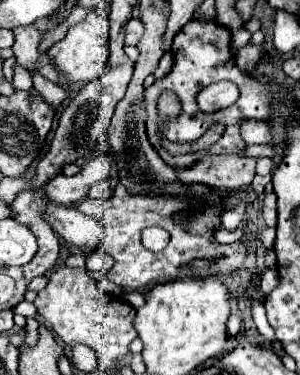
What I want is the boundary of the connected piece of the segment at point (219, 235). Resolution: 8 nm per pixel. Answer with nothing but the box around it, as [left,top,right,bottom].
[214,222,244,244]

